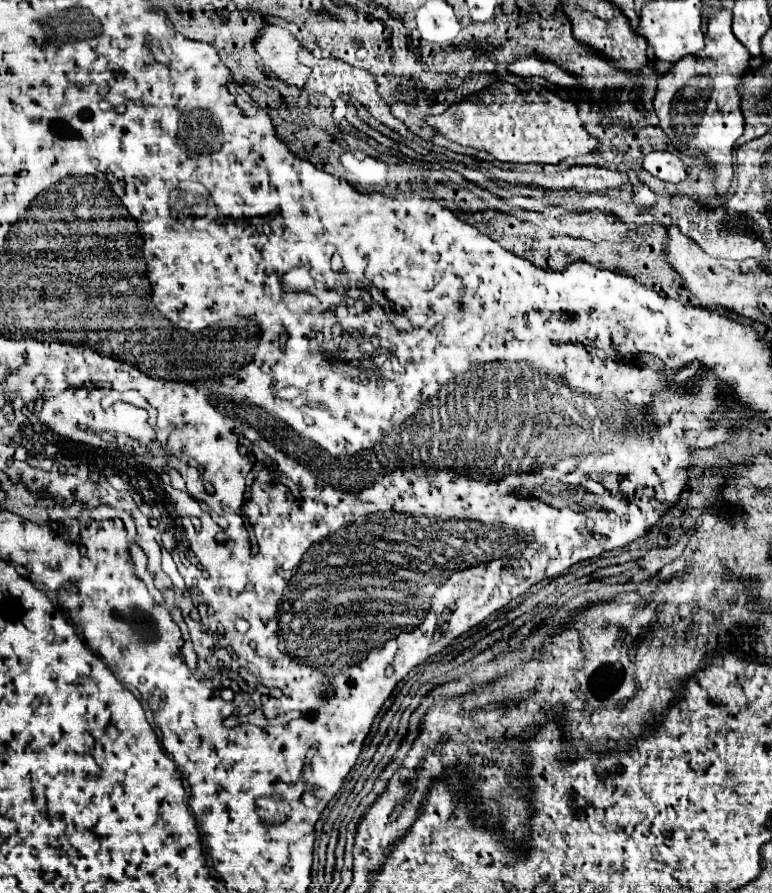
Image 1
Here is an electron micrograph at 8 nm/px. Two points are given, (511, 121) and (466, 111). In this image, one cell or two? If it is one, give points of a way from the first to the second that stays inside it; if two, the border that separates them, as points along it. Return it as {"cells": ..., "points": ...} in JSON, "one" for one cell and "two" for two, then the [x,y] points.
{"cells":"one","points":[[479,119]]}

